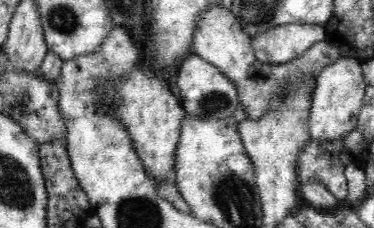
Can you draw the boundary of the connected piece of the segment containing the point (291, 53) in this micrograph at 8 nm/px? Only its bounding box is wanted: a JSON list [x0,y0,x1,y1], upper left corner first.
[251,23,326,65]

